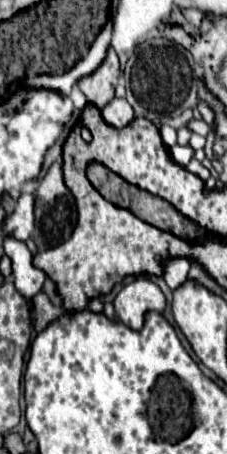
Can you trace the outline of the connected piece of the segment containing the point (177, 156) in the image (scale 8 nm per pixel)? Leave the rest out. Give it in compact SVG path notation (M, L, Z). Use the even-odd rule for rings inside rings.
M171 146L169 154L171 154L171 160L179 166L185 166L193 158L193 150L189 146Z

